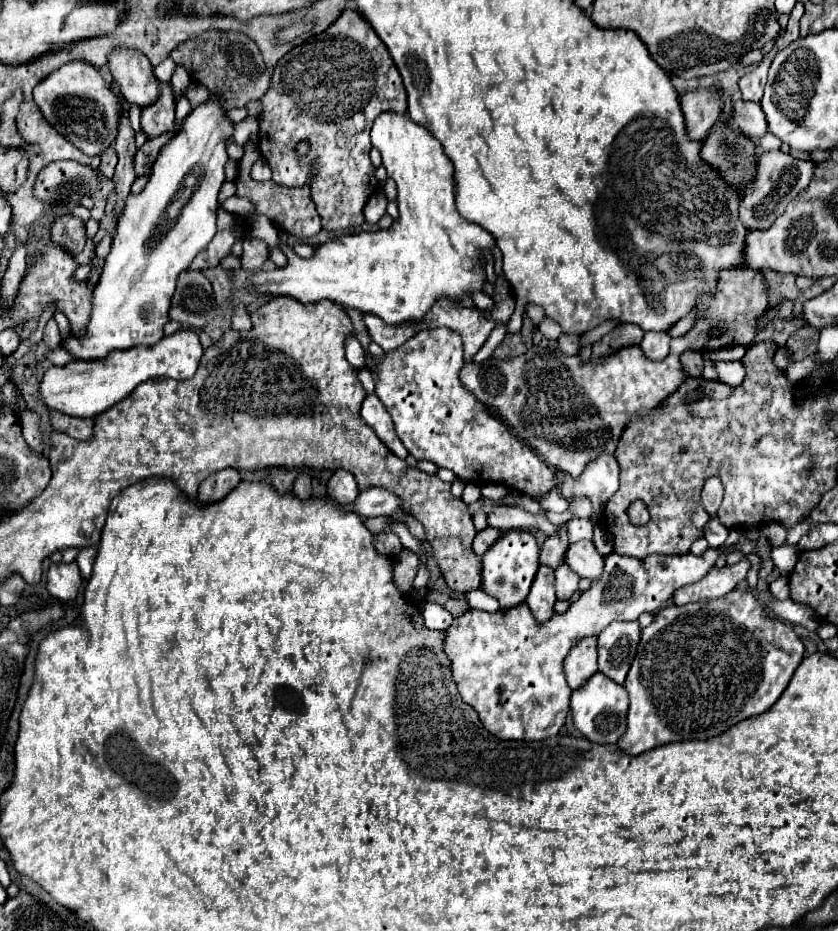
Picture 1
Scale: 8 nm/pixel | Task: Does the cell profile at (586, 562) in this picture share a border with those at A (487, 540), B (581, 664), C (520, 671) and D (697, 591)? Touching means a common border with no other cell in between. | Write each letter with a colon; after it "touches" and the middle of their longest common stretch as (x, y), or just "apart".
A: apart
B: apart
C: touches (602, 571)
D: apart

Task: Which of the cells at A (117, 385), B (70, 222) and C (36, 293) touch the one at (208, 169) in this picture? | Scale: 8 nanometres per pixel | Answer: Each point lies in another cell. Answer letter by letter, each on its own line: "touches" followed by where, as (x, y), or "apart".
A: touches (119, 350)
B: apart
C: touches (87, 316)

